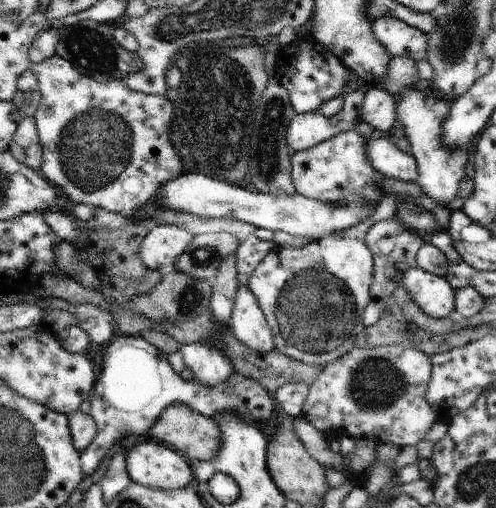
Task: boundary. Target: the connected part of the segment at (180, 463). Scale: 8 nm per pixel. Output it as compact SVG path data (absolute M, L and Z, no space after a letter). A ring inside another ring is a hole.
M154 439L126 451L125 467L129 479L143 486L163 490L195 487L193 471L182 454Z

